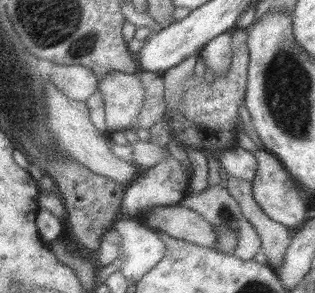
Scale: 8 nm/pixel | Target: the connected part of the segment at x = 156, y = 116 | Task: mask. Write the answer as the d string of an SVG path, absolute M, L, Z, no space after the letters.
M139 71L143 88L146 92L146 101L142 108L138 128L150 128L157 122L165 120L166 111L168 108L168 98L166 93L166 80L161 73Z

